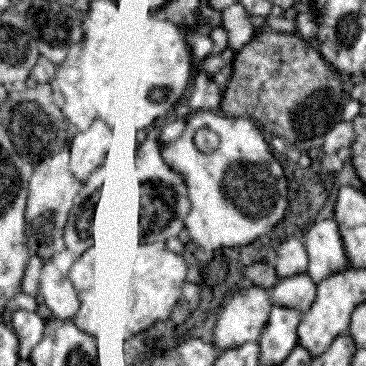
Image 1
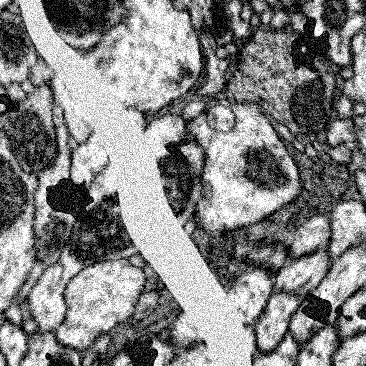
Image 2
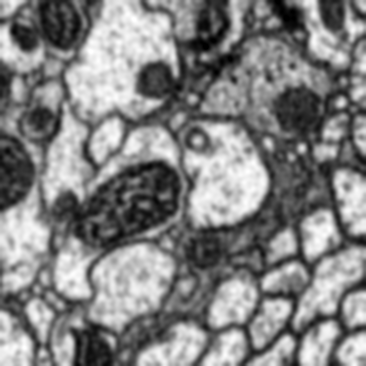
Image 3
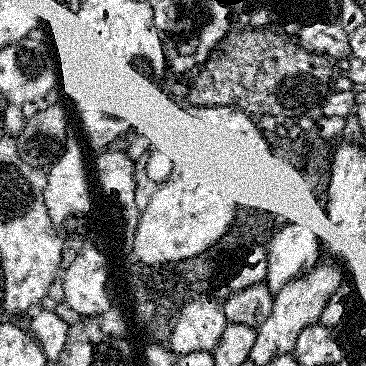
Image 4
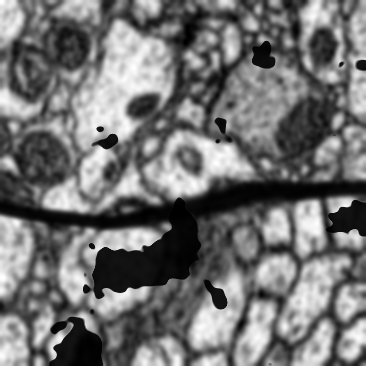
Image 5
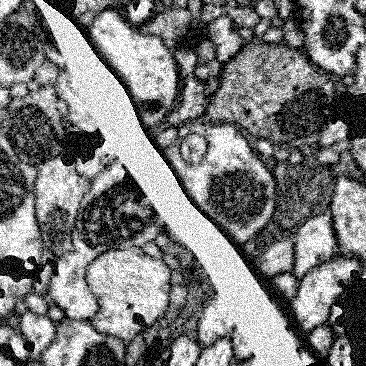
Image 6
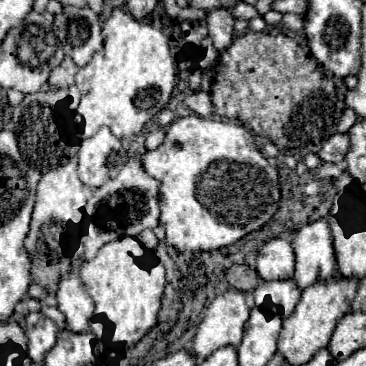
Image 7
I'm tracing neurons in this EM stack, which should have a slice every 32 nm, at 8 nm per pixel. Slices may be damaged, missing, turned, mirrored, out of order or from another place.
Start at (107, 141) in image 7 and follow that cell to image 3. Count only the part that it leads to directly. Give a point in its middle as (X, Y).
(107, 137)

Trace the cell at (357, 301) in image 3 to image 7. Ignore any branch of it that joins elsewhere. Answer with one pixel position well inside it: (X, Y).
(355, 331)

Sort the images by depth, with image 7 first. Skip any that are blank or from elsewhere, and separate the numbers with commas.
7, 5, 1, 6, 2, 4, 3

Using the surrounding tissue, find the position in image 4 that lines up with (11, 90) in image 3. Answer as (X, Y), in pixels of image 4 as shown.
(8, 118)

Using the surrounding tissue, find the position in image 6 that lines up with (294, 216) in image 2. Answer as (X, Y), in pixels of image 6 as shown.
(261, 241)

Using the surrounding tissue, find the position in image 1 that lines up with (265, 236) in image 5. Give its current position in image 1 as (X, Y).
(280, 270)

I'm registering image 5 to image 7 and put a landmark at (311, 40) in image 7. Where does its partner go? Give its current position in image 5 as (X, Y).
(301, 57)

